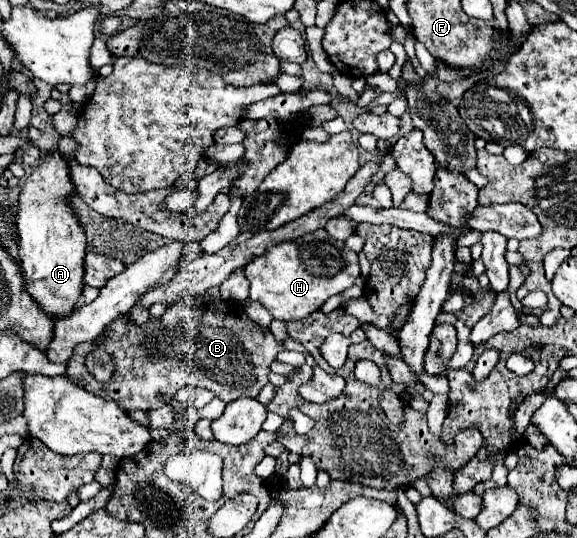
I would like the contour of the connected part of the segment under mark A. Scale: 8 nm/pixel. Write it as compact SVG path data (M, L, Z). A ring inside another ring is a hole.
M54 152L24 180L16 218L24 288L52 318L72 314L80 304L84 288L86 236L76 214L64 204L70 194L74 194L74 186L68 178L66 158Z

